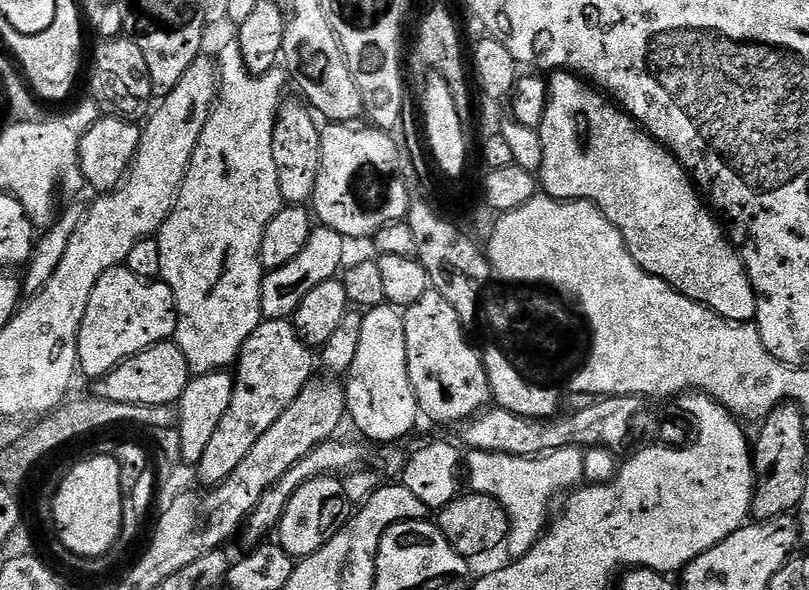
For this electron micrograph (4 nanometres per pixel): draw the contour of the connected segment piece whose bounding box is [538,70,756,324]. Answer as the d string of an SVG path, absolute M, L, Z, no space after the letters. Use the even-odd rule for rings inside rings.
M556 70L548 80L546 114L542 114L538 131L542 138L542 166L538 173L538 184L543 195L555 200L586 200L595 204L600 213L620 231L626 242L626 250L630 250L634 262L638 262L642 270L654 278L662 278L673 290L704 308L711 308L724 320L734 324L755 321L756 292L740 261L740 254L729 241L721 221L702 199L692 177L679 160L663 144L648 135L627 112L601 95L577 73Z

